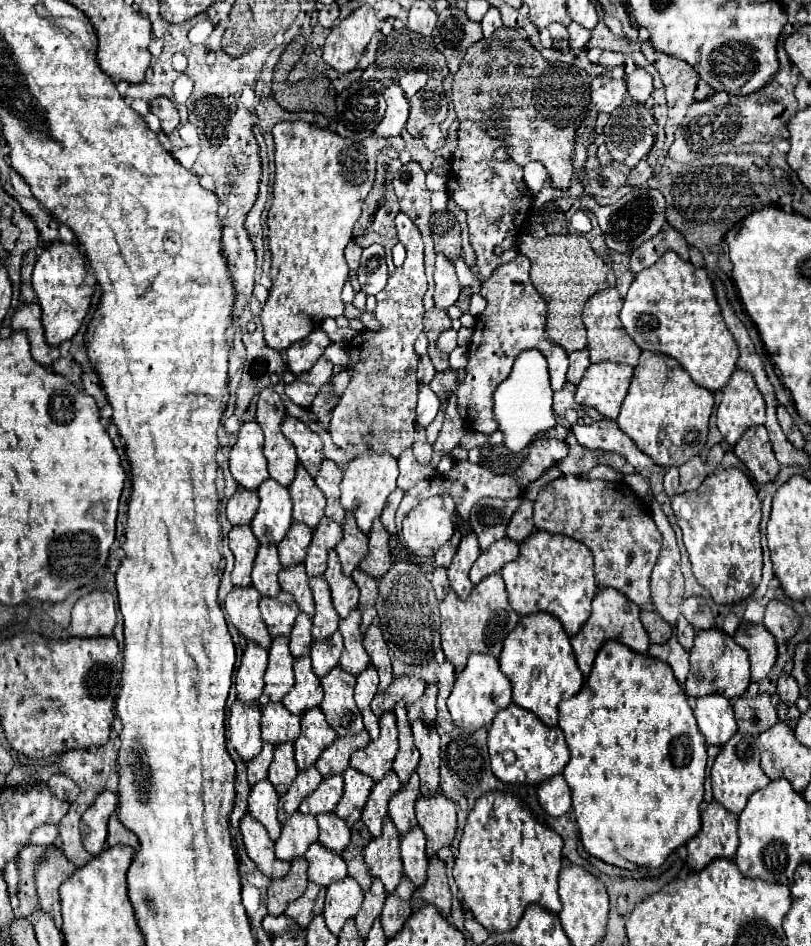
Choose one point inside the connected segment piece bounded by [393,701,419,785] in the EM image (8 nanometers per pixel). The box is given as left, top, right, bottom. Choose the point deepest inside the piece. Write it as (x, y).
(407, 757)

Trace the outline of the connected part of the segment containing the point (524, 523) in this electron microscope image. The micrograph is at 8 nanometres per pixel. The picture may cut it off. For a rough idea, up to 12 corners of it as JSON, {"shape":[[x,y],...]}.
{"shape":[[523,499],[507,525],[507,537],[521,543],[535,531],[533,501]]}

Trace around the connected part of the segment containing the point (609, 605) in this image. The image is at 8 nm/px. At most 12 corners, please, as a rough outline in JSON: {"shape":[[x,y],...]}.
{"shape":[[599,589],[591,617],[571,637],[583,677],[603,641],[635,653],[651,641],[641,609],[617,589]]}

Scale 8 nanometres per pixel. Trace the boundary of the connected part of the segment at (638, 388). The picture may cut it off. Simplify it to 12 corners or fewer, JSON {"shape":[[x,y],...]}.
{"shape":[[641,353],[617,425],[655,465],[707,441],[713,393]]}

